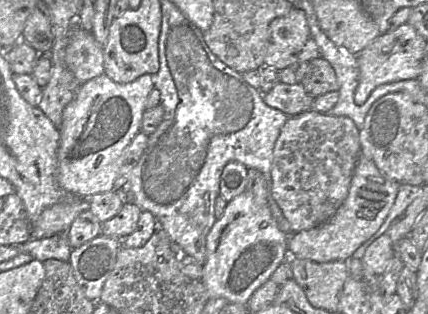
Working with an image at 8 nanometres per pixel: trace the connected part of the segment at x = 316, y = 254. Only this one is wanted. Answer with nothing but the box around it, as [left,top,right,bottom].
[287,154,400,263]

